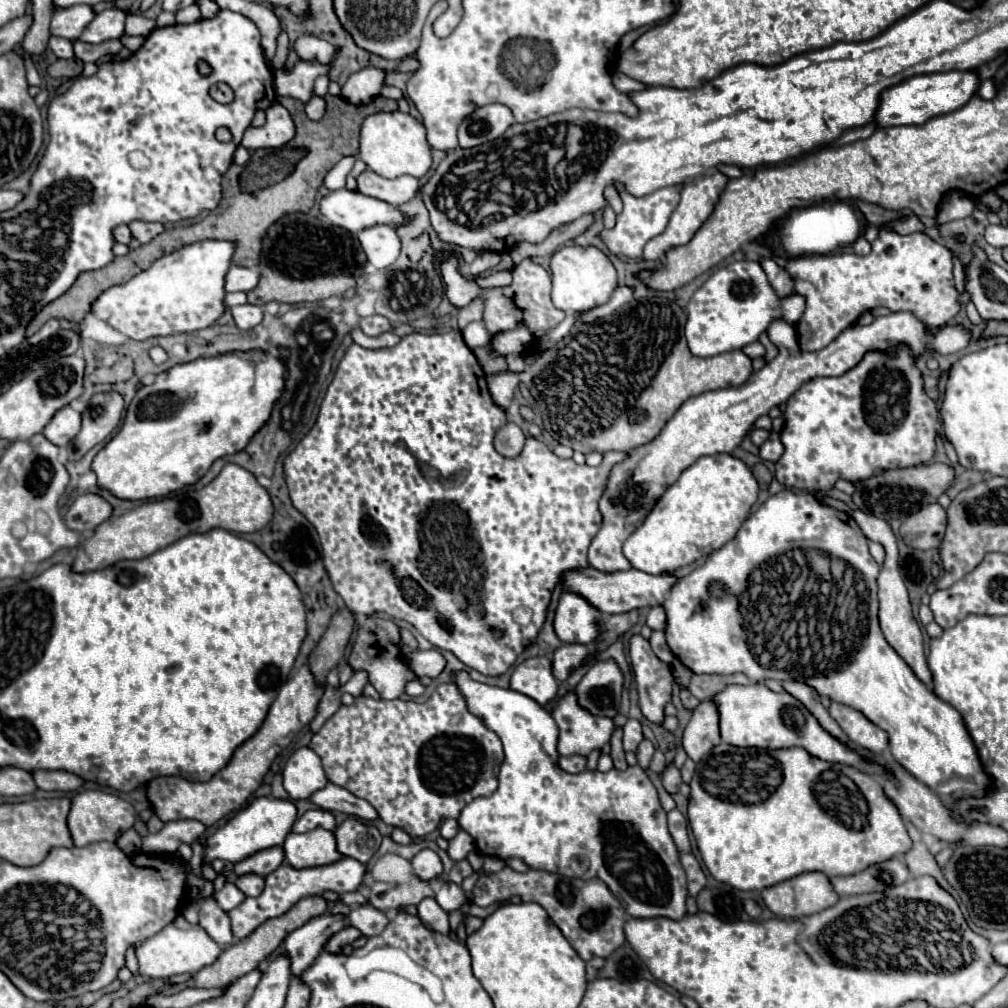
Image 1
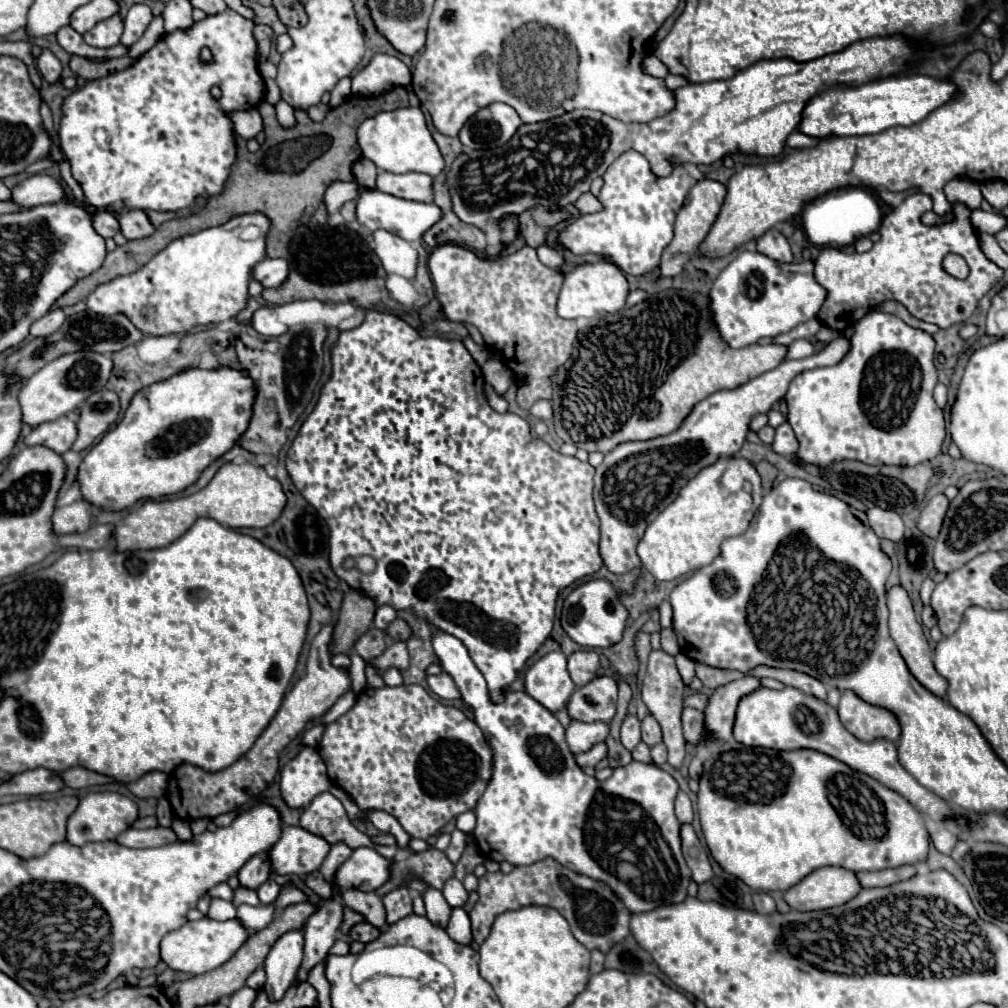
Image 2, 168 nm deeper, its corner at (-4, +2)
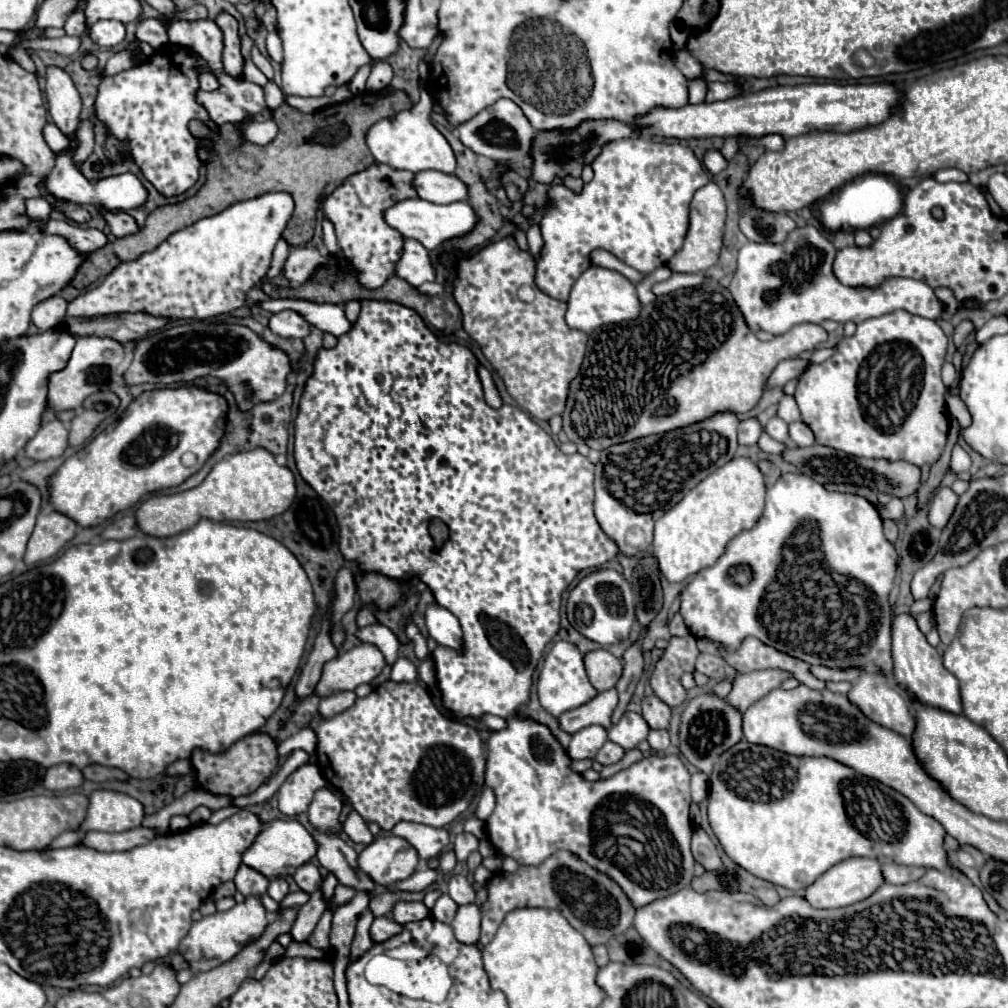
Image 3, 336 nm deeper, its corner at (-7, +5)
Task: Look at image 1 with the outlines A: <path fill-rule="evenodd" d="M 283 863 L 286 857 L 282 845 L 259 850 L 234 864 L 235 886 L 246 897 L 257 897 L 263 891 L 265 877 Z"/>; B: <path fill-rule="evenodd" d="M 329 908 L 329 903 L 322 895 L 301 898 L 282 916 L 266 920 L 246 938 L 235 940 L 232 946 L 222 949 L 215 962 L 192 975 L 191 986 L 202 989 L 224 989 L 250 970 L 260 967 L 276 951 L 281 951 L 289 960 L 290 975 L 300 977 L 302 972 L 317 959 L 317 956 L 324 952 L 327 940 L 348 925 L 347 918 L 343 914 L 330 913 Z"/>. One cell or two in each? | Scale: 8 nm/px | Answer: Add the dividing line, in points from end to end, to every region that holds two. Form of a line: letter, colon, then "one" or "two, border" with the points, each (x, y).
A: two, border (234, 876), (242, 873), (256, 873), (264, 877)
B: two, border (328, 912), (326, 911), (311, 917), (305, 923), (293, 929), (280, 943), (280, 950)

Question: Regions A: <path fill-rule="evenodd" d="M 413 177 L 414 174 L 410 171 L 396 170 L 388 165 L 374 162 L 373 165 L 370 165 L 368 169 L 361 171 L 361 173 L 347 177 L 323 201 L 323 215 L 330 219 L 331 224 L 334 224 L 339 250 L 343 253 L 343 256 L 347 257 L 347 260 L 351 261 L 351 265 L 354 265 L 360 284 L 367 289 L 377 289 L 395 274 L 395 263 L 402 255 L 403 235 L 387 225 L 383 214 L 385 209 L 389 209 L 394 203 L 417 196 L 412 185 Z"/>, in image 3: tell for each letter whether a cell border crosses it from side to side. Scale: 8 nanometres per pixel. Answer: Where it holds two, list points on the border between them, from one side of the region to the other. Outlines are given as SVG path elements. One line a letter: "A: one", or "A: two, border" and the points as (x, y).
A: one

